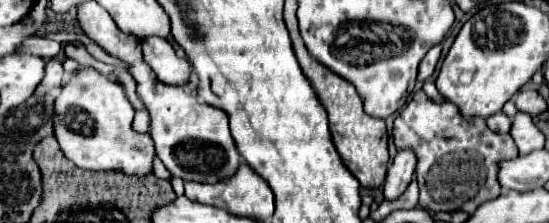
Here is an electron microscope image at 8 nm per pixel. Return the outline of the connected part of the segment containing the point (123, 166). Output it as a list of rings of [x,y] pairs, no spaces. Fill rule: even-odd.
[[[80,68],[78,74],[58,94],[54,110],[56,110],[54,134],[56,134],[58,144],[60,144],[62,152],[66,154],[66,158],[72,160],[76,166],[86,168],[86,170],[96,170],[96,172],[98,170],[114,170],[114,172],[122,172],[122,174],[138,176],[138,178],[152,174],[152,162],[156,156],[154,142],[148,132],[140,134],[140,132],[132,130],[134,108],[128,102],[124,88],[120,84],[110,82],[106,76],[102,76],[94,68]]]

